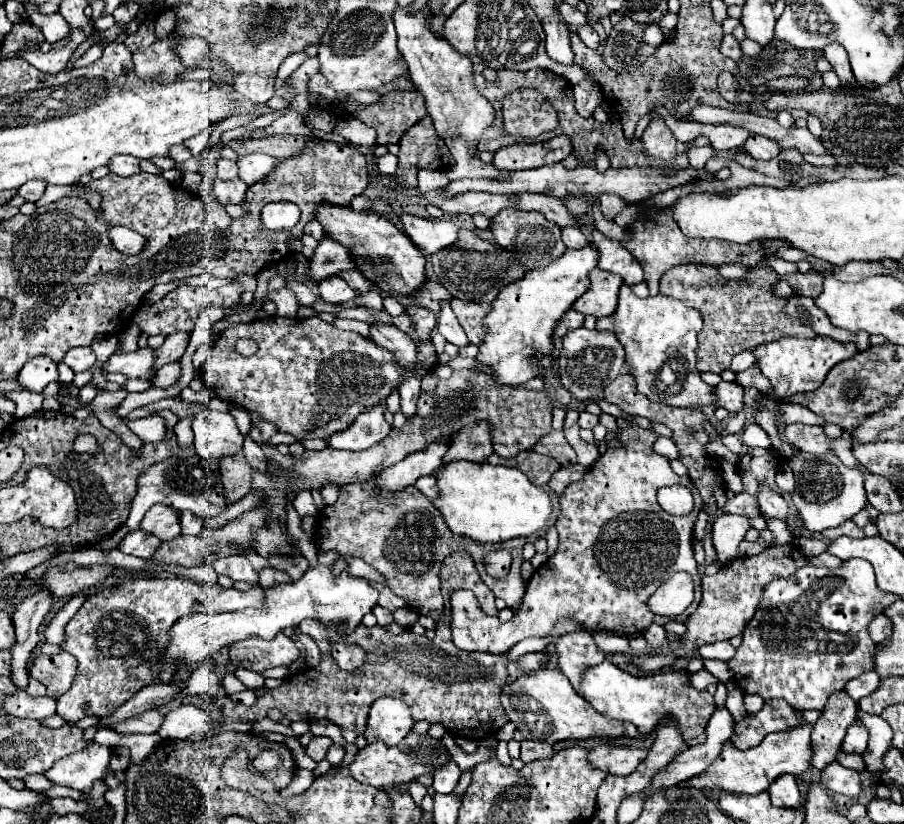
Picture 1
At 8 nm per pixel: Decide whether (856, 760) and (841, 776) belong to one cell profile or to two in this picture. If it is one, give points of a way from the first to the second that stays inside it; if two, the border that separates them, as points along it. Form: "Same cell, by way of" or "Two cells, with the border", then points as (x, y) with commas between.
Two cells, with the border (836, 760), (838, 760), (838, 763), (840, 763), (841, 766), (859, 772)

